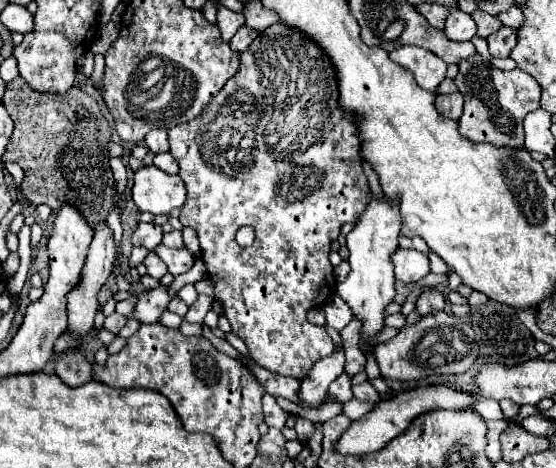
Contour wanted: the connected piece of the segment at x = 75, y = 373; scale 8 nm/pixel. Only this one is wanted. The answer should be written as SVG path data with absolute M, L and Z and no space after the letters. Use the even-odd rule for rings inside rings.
M64 355L58 363L56 363L56 375L70 387L78 387L84 385L86 381L92 379L92 367L86 359L82 359L80 355Z

